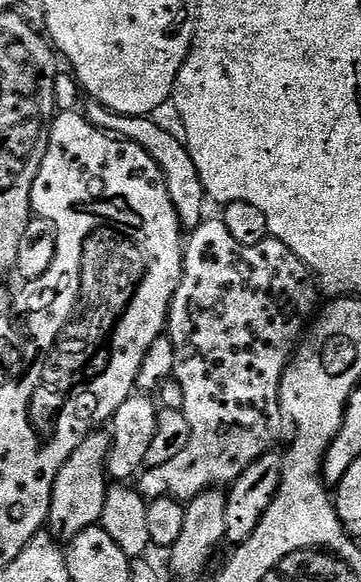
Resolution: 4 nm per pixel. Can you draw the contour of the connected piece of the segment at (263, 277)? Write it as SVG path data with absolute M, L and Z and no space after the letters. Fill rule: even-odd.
M211 218L187 235L182 280L172 298L166 327L167 337L174 344L172 372L175 382L182 384L182 413L190 426L190 440L170 464L153 466L139 475L138 489L148 500L174 498L187 504L202 492L224 488L238 480L246 468L275 447L272 445L279 440L280 429L286 426L280 412L284 369L317 313L316 279L286 244L271 236L262 244L238 244L224 221Z

